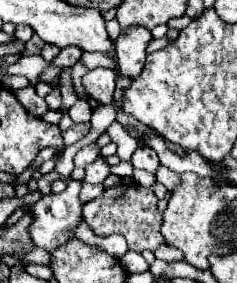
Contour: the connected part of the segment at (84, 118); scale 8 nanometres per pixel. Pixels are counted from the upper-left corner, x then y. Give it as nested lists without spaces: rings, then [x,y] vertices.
[[[76,101],[76,103],[68,109],[68,115],[72,117],[74,123],[88,123],[92,111],[90,111],[90,107],[88,107],[86,101]]]

